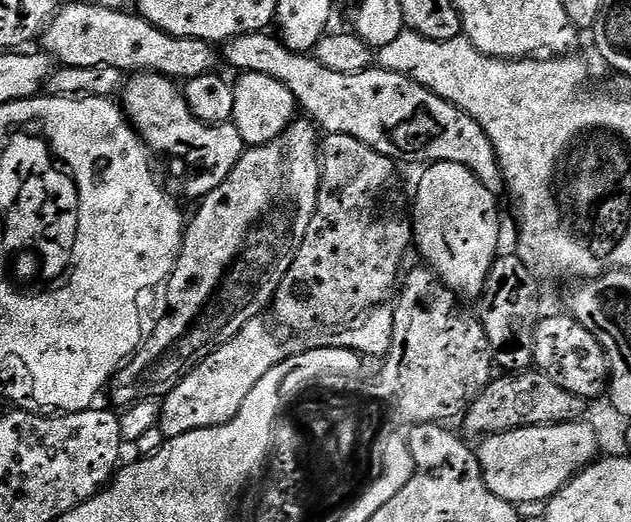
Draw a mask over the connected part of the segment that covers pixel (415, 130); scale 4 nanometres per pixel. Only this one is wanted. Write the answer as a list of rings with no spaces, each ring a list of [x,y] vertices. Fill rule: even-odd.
[[[266,30],[233,37],[224,45],[224,63],[226,60],[231,67],[238,68],[236,71],[241,74],[246,72],[267,74],[271,78],[283,82],[283,86],[287,86],[287,90],[291,90],[291,94],[297,99],[300,111],[306,117],[312,118],[313,122],[326,133],[338,132],[347,134],[351,138],[359,138],[359,142],[371,146],[371,150],[389,156],[393,161],[400,162],[402,165],[405,163],[428,166],[438,164],[441,160],[462,164],[473,171],[475,178],[479,178],[479,182],[483,182],[483,186],[487,186],[487,190],[491,190],[494,194],[506,191],[505,174],[501,170],[500,162],[497,161],[495,146],[491,142],[491,138],[487,138],[483,126],[479,126],[479,122],[475,122],[475,118],[471,118],[471,114],[467,114],[462,108],[456,108],[451,102],[439,98],[439,94],[427,90],[411,77],[398,72],[389,72],[380,66],[371,66],[365,72],[355,74],[339,74],[335,70],[327,70],[327,66],[323,66],[312,55],[292,52],[280,38],[274,33],[272,36],[271,33],[272,31]]]

